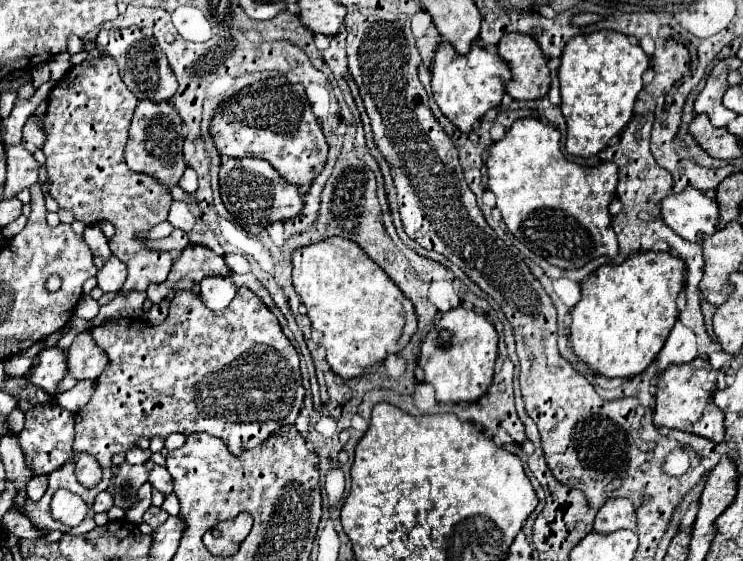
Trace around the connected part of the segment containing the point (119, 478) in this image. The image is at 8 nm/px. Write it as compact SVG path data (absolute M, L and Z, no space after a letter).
M122 462L114 480L114 504L128 510L136 502L136 494L140 486L148 480L148 472L154 468L154 462L142 466L132 466L128 462Z

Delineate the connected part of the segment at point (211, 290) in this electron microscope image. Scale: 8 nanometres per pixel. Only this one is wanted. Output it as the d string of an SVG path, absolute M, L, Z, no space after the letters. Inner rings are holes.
M206 276L200 286L204 286L202 300L210 310L224 310L236 294L236 286L230 276Z

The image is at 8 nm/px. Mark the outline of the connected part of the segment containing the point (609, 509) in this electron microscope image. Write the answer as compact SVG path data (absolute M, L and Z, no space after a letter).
M610 498L596 514L594 532L608 534L608 532L616 532L620 528L636 530L634 506L628 498Z

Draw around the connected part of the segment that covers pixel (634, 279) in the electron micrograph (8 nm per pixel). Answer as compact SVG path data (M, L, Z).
M640 252L618 266L600 266L586 282L582 280L580 288L582 298L570 312L570 338L574 354L602 376L632 378L652 364L678 318L676 298L684 288L684 262L668 252Z

